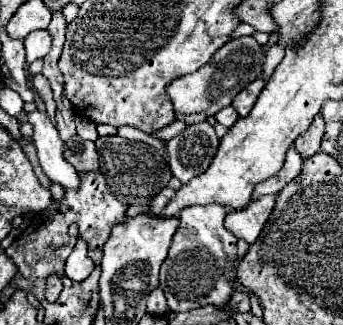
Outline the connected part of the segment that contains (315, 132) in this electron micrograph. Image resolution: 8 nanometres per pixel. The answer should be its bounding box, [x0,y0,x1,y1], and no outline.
[294,115,324,159]

